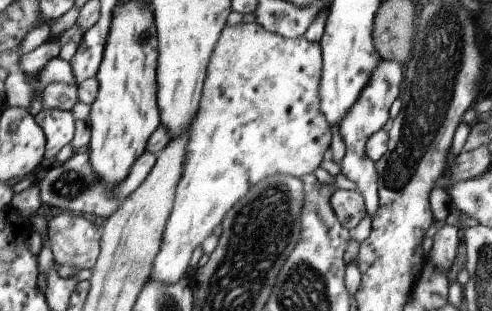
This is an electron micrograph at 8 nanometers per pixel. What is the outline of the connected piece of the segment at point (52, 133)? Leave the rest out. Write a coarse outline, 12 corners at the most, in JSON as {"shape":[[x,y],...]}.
{"shape":[[62,110],[33,116],[45,137],[43,157],[60,155],[75,121]]}

